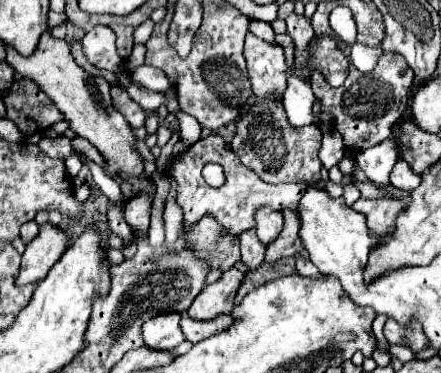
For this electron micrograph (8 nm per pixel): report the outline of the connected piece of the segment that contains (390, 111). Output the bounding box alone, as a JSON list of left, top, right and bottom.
[311,53,413,151]

